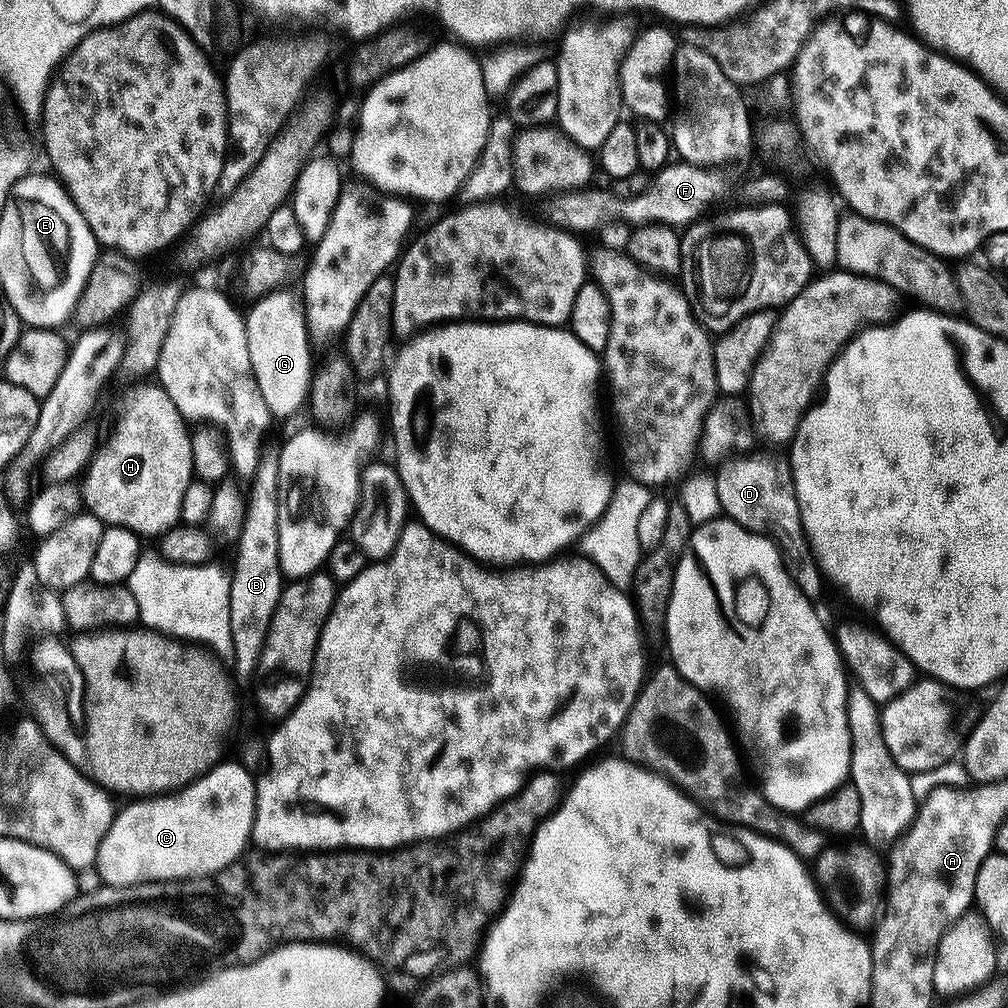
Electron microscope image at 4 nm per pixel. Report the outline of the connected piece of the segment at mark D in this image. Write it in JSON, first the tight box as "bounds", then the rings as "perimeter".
{"bounds":[714,456,826,602],"perimeter":[[[744,456],[741,460],[732,460],[724,465],[720,473],[715,473],[716,490],[714,493],[715,503],[721,508],[723,515],[729,520],[738,522],[746,530],[756,532],[760,536],[767,536],[784,558],[784,565],[788,567],[790,578],[802,594],[813,602],[819,601],[826,585],[826,576],[820,570],[816,558],[812,554],[812,547],[808,544],[808,536],[800,524],[800,511],[798,510],[798,498],[792,481],[792,469],[787,463],[780,460],[771,460],[768,456]]]}

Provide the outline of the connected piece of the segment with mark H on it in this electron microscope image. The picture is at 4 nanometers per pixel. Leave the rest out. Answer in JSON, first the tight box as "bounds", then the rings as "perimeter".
{"bounds":[79,382,194,538],"perimeter":[[[136,382],[124,392],[124,405],[112,437],[95,449],[79,485],[83,507],[106,526],[125,528],[141,538],[159,537],[180,520],[182,494],[194,479],[189,425],[159,383]]]}

